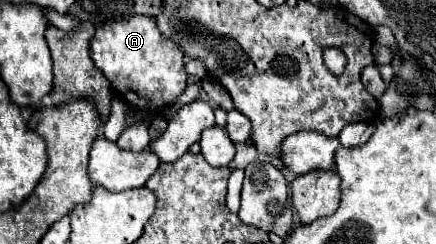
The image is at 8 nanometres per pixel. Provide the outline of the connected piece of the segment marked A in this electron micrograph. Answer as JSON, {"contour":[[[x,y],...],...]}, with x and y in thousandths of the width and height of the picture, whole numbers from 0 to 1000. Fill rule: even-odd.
{"contour":[[[300,66],[278,90],[218,107],[204,213],[218,279],[236,295],[255,361],[273,377],[305,451],[365,467],[378,434],[392,434],[429,352],[424,221],[406,180],[369,148],[351,66]]]}

